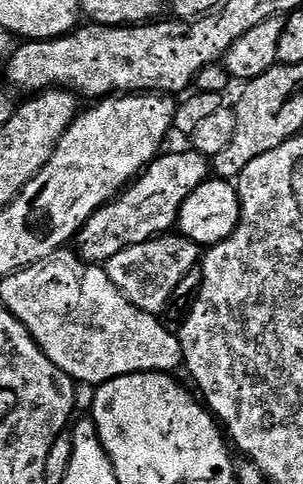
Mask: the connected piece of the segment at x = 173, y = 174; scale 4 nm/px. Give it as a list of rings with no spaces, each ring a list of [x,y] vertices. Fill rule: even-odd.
[[[192,150],[167,152],[158,155],[156,160],[151,161],[149,167],[136,180],[132,181],[120,195],[110,200],[104,208],[100,208],[82,226],[75,237],[75,251],[85,263],[104,266],[111,258],[115,258],[115,254],[119,254],[119,250],[139,246],[143,242],[154,240],[157,236],[172,233],[177,228],[177,218],[181,214],[183,202],[187,202],[187,198],[191,194],[195,194],[195,190],[199,190],[199,186],[204,180],[210,179],[211,160],[210,157]]]

